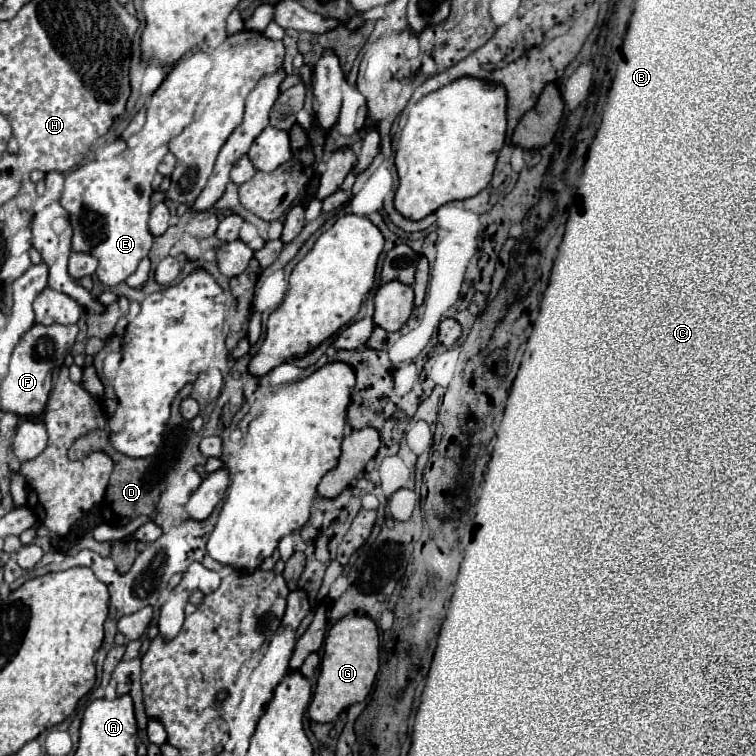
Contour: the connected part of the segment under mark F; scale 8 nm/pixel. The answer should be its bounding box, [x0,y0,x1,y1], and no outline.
[1,325,77,417]

